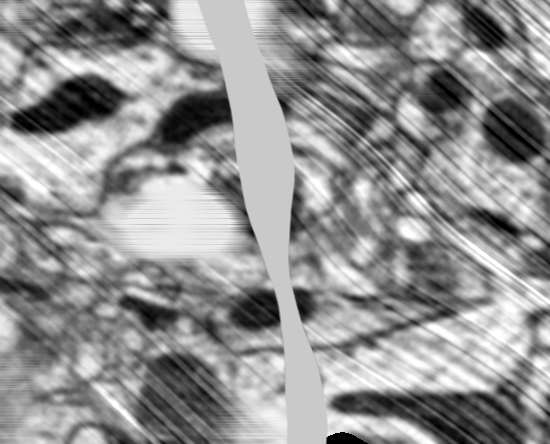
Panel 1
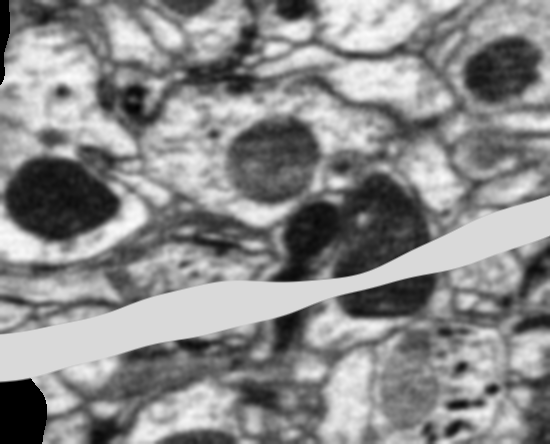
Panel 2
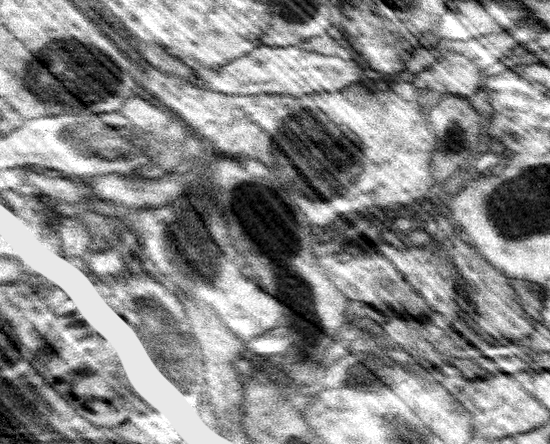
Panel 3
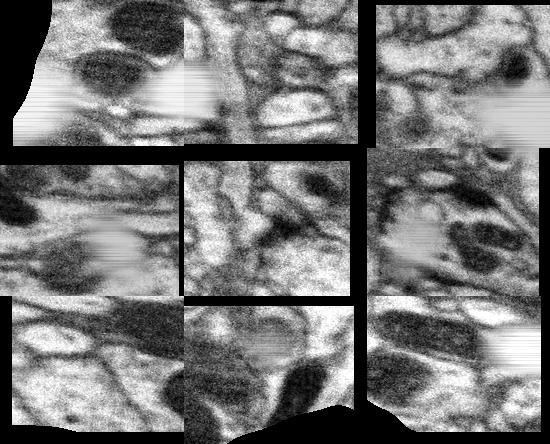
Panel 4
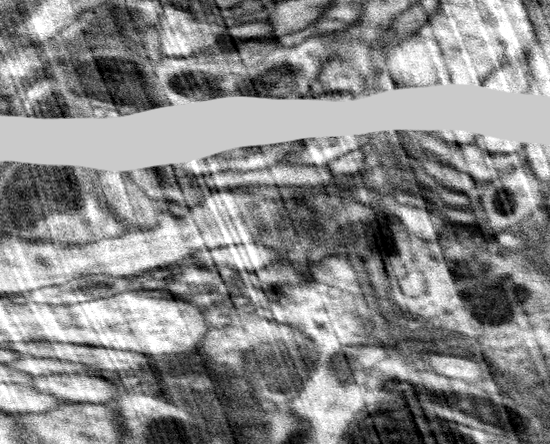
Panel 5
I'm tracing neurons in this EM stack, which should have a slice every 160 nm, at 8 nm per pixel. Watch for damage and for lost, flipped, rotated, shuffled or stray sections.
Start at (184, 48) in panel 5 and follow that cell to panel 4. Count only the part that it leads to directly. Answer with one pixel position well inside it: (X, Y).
(188, 41)

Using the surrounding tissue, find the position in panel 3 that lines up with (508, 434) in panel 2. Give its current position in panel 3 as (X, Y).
(31, 428)

